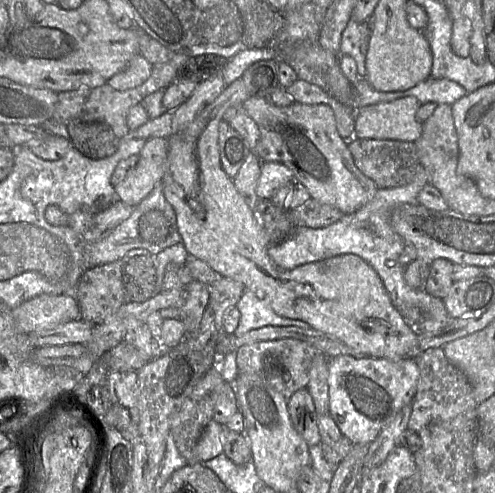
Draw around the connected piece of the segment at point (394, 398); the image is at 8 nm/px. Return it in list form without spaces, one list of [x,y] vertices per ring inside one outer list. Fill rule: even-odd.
[[[328,358],[329,414],[353,444],[370,444],[383,427],[415,396],[419,371],[415,359]]]

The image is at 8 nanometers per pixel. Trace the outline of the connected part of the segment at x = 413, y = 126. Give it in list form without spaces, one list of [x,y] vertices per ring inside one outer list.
[[[407,96],[356,108],[354,137],[415,143],[423,126],[417,120],[420,105],[414,96]]]

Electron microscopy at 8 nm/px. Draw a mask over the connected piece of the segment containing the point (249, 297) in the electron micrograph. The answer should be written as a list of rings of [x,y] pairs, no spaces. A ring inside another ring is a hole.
[[[245,289],[236,307],[240,312],[240,321],[234,335],[241,336],[253,329],[265,326],[294,326],[301,329],[311,328],[309,324],[297,319],[279,316],[271,308],[270,300],[263,290],[255,292]]]

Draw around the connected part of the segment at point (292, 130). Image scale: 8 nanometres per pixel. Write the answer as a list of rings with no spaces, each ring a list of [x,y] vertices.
[[[249,97],[242,105],[260,132],[260,139],[255,148],[256,156],[262,162],[278,162],[287,166],[294,173],[295,181],[306,187],[311,199],[333,206],[344,214],[356,212],[373,199],[378,187],[357,168],[348,145],[337,131],[335,116],[329,106],[294,101],[289,106],[280,107],[269,103],[266,97]]]

